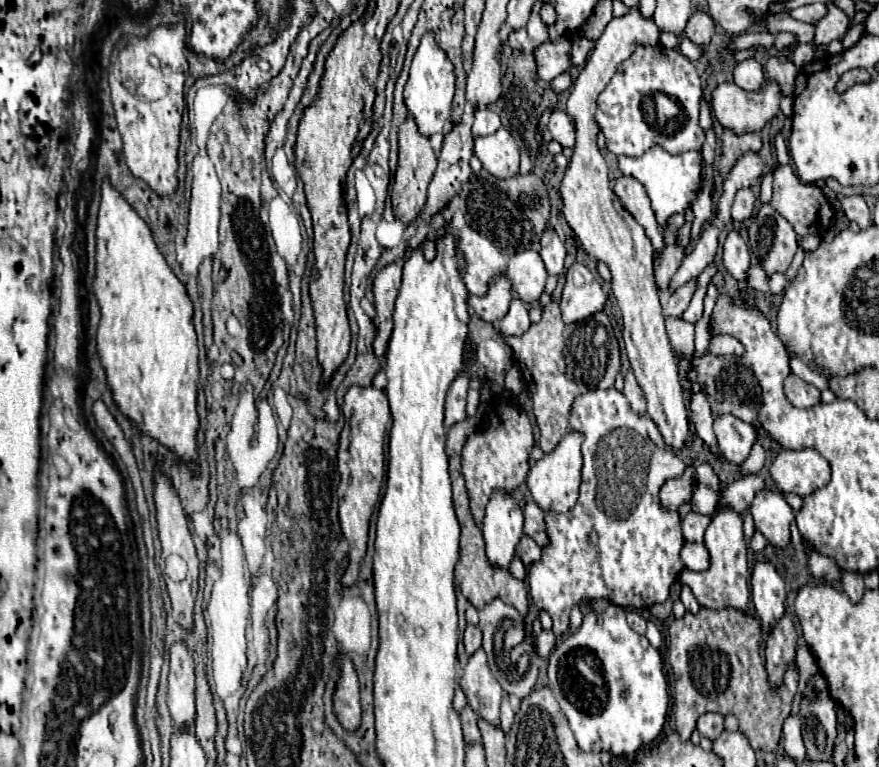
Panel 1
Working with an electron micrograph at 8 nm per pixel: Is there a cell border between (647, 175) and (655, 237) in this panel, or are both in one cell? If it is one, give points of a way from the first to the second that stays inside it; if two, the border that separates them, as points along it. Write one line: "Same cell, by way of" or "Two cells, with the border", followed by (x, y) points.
Two cells, with the border (621, 174), (635, 177), (645, 187), (645, 192), (651, 201), (658, 225), (662, 228)

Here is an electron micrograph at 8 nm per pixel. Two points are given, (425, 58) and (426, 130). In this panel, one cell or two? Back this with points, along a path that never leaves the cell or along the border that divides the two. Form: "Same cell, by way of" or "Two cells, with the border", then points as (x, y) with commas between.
Same cell, by way of (422, 81), (431, 114)

